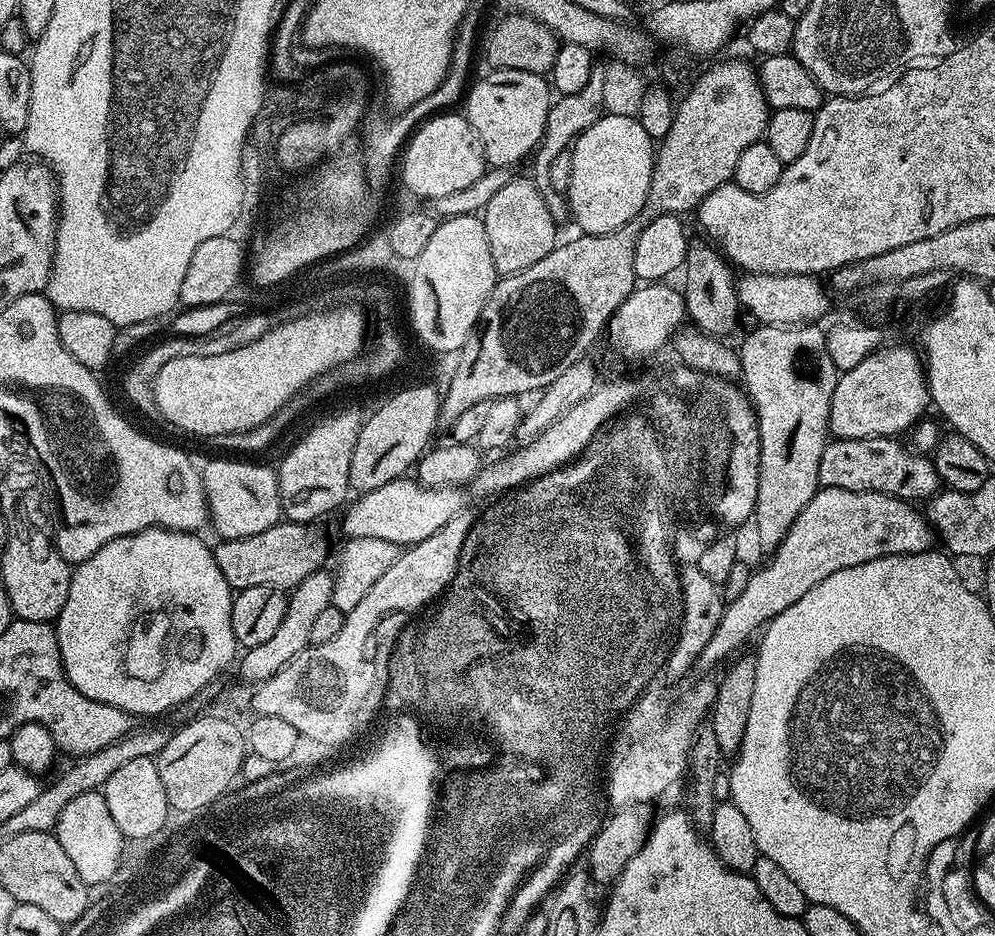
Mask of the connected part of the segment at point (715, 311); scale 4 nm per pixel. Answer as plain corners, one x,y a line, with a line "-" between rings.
693,239
688,246
688,259
683,269
684,311
687,319
708,336
728,338
742,317
740,300
736,297
737,273
724,258
723,252
707,239

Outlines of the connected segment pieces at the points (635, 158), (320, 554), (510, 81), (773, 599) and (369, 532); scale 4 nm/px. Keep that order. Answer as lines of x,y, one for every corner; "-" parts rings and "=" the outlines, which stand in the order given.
605,114
575,138
570,151
574,174
566,199
571,219
576,219
579,231
593,236
610,234
610,230
626,226
646,202
654,163
654,141
642,130
639,119
=
281,522
270,526
270,530
262,530
262,534
250,534
246,538
221,539
220,545
215,545
216,561
222,570
222,578
233,590
249,588
250,586
274,586
291,590
302,582
310,574
321,571
325,567
324,559
328,556
328,540
324,537
324,532
315,523
294,524
291,522
=
498,68
489,73
467,89
466,115
484,144
485,161
493,168
512,168
519,160
527,161
539,147
548,111
554,103
554,92
544,76
533,72
=
821,488
810,498
810,502
790,526
788,533
778,545
775,552
771,553
769,564
764,564
760,569
753,571
746,582
746,588
742,594
724,605
724,612
717,624
717,629
710,635
702,655
703,662
712,664
723,656
729,657
740,647
739,644
751,634
752,631
763,629
782,610
794,606
802,594
806,594
818,582
830,578
843,568
850,566
862,566
862,562
870,562
874,558
886,558
887,556
905,556
906,554
918,554
929,551
934,544
932,525
928,523
927,515
920,512
915,503
899,500
897,496
882,494
881,492
855,492
854,490
842,490
841,488
=
415,478
386,482
386,486
378,486
378,490
357,495
356,501
352,500
343,509
344,521
340,528
348,538
378,538
399,546
411,546
422,542
422,538
430,538
450,522
454,514
465,509
467,504
463,492
463,489
453,485
430,487

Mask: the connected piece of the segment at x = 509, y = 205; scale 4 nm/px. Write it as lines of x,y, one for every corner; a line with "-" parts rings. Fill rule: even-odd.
513,178
506,186
502,186
502,190
498,190
498,194
494,194
494,198
490,198
490,202
485,206
482,219
486,226
486,240
490,242
490,258
494,258
494,266
500,276
512,276
534,266
534,262
546,258
546,254
550,254
550,250
554,250
558,243
558,223
551,216
538,186
528,178

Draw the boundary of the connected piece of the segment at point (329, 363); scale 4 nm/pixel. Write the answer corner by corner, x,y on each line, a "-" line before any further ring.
359,307
330,309
327,312
311,312
308,316
288,321
272,328
249,345
218,353
213,357
182,357
167,362
152,380
156,410
176,428
192,436
225,436
235,432
249,432
251,428
267,425
272,416
306,384
329,372
337,364
354,358
365,347
366,316

